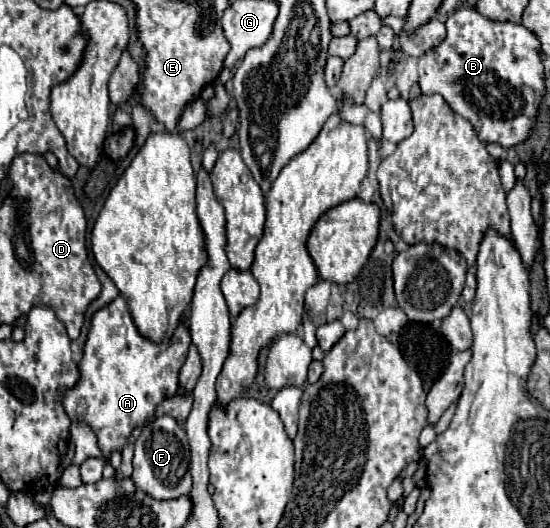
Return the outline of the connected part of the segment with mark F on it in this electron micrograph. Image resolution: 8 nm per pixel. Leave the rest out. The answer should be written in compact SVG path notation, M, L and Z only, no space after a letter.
M160 416L142 430L134 450L132 480L140 490L158 500L174 500L182 494L190 494L190 444L186 442L184 428L172 416Z

